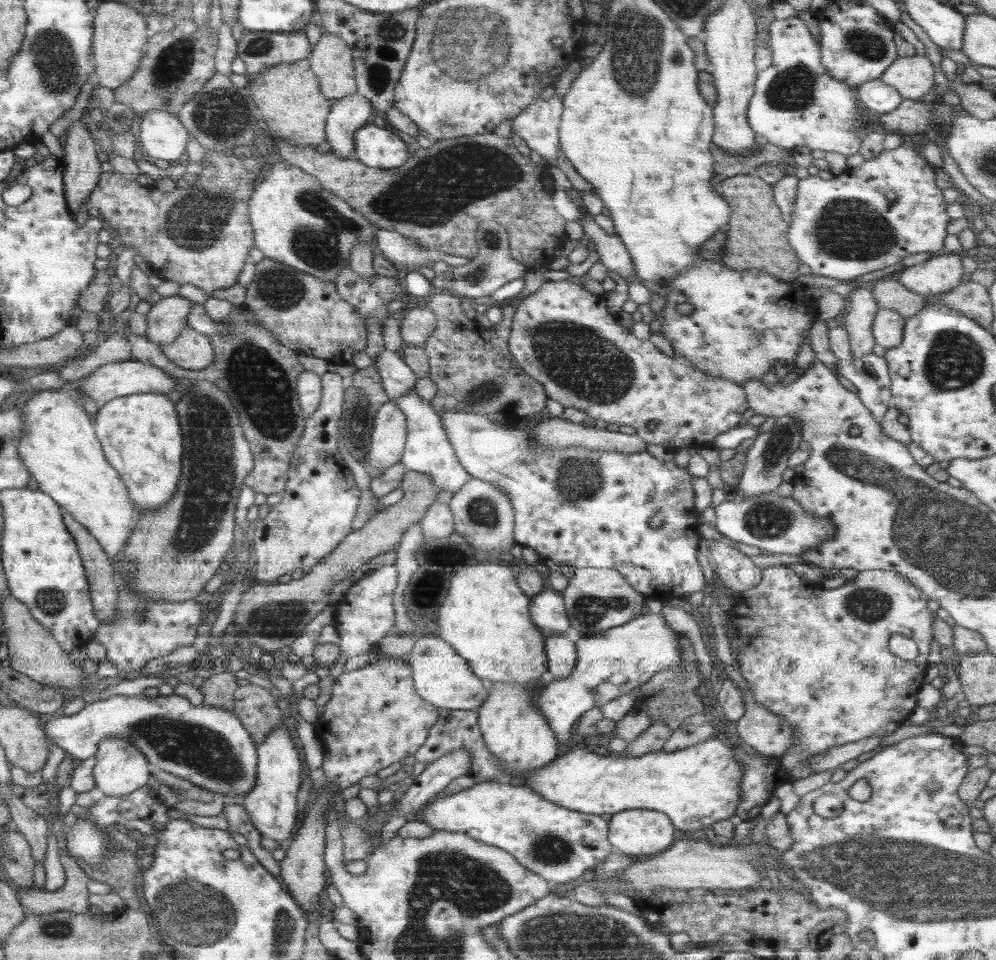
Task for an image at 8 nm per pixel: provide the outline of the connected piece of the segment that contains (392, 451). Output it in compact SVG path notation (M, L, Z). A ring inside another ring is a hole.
M393 400L385 402L376 413L371 445L365 456L368 472L388 470L402 459L407 437L406 415Z

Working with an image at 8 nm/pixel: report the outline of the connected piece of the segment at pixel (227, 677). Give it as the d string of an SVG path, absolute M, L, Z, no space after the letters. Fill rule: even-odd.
M228 671L212 675L199 687L203 692L203 704L232 710L235 703L233 694L240 683L234 673Z

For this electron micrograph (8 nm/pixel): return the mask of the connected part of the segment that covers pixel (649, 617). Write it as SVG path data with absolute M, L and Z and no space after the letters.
M647 600L647 610L641 615L635 616L626 624L618 627L609 628L596 635L581 636L576 642L576 666L572 672L565 678L556 680L545 679L545 687L540 689L536 696L535 705L539 711L547 718L552 730L556 732L557 739L561 745L566 746L567 740L570 740L577 720L591 708L597 705L597 702L616 699L621 694L647 683L655 674L666 670L677 670L681 666L682 650L678 646L679 634L674 631L670 625L665 623L665 616L659 601Z

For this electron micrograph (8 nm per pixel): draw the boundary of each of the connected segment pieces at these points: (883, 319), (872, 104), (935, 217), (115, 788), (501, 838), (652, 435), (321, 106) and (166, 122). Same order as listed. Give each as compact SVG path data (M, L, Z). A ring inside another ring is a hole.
M880 309L871 326L875 344L885 349L898 346L903 339L905 321L896 310Z
M872 80L858 87L858 101L866 109L886 114L896 110L905 99L893 88L887 86L882 80Z
M904 136L903 143L896 149L890 151L884 150L878 157L865 161L864 164L854 170L851 167L846 168L843 172L844 174L835 176L832 180L822 180L819 176L810 176L809 178L798 181L796 200L793 204L787 239L792 250L797 254L801 262L809 266L810 270L812 270L812 277L819 275L835 278L839 281L847 281L858 278L862 274L868 274L868 272L874 272L874 270L882 270L886 266L892 266L892 264L901 262L903 258L910 256L910 254L918 254L918 252L937 254L938 250L944 248L944 238L948 234L946 232L946 226L951 221L950 216L946 213L948 202L944 200L943 191L936 186L935 168L925 160L921 151L924 143L926 143L924 136Z
M119 736L101 740L99 750L97 750L94 758L97 760L94 768L95 788L101 790L105 796L131 794L148 783L151 773L150 764L148 764L149 760L134 744L122 740Z
M476 782L476 786L458 794L434 798L419 813L422 813L422 822L432 826L434 831L467 833L480 842L501 848L555 886L578 883L614 850L607 839L609 821L604 821L600 815L554 804L516 782Z
M574 280L546 281L531 295L522 298L513 316L508 346L510 352L516 355L516 360L528 373L528 376L535 377L540 384L544 385L549 398L560 402L564 407L577 408L578 410L586 412L590 422L600 418L600 420L604 420L607 424L632 426L636 429L637 435L648 445L665 445L670 451L691 447L693 451L695 451L699 446L710 445L716 436L738 425L738 422L742 420L742 413L749 409L747 396L741 385L727 378L710 376L705 372L700 372L691 366L685 358L681 358L681 356L677 354L672 357L664 355L664 353L654 347L649 340L642 341L638 339L633 335L632 329L626 329L626 327L618 325L615 320L616 316L608 313L605 294L596 295L590 293L590 291L586 291L582 285L574 283ZM650 420L657 422L656 430L648 429L646 423Z
M308 58L260 71L256 78L249 77L248 90L256 103L261 120L266 122L272 136L300 145L316 146L327 140L330 99L324 97L320 90L318 77L312 72Z
M149 110L142 116L138 138L148 156L168 162L184 154L190 139L177 115L163 110Z

